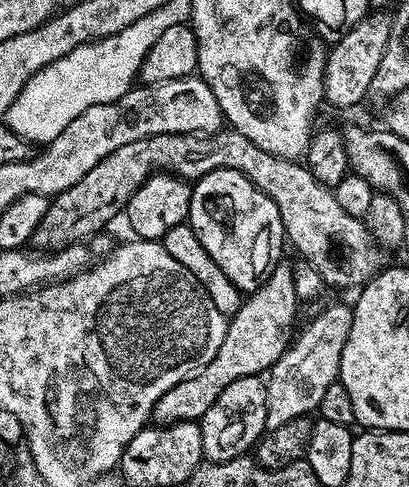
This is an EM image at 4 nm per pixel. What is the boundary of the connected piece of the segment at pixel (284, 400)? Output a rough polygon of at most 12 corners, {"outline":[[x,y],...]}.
{"outline":[[326,307],[266,379],[266,426],[317,412],[354,308]]}

